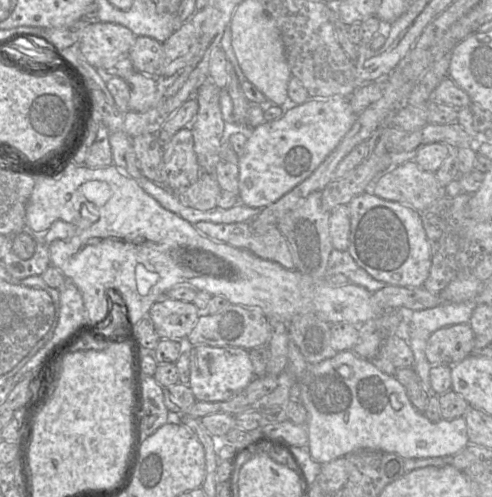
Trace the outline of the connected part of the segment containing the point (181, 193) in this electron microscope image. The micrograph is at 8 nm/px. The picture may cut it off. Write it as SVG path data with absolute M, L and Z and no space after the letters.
M202 172L195 183L185 189L173 192L184 206L208 211L217 207L217 199L221 191L215 173Z

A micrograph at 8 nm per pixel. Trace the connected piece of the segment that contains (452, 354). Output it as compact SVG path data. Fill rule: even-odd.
M468 323L440 328L426 342L426 358L431 366L453 366L471 354L474 338Z

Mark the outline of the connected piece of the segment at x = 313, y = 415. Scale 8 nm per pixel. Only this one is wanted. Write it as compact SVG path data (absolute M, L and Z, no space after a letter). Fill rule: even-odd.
M353 351L337 352L332 358L316 364L308 364L303 378L299 381L298 400L307 410L306 429L308 451L319 464L327 464L355 451L372 450L396 454L403 459L423 459L455 456L468 444L467 427L464 416L452 420L441 419L432 422L412 405L405 387L394 377L380 371L372 361L366 360ZM347 365L352 374L342 377L339 368ZM424 441L424 447L419 442Z

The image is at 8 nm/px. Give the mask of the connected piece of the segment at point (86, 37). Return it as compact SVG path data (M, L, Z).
M94 21L83 31L77 46L92 66L105 69L128 57L135 41L136 36L123 25Z

